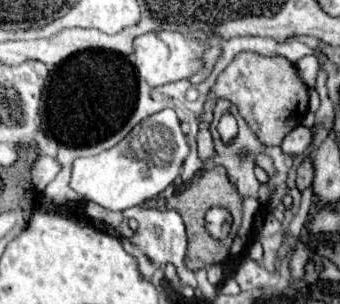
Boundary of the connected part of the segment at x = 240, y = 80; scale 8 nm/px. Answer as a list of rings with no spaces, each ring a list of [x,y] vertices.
[[[253,52],[239,54],[217,78],[213,90],[209,92],[209,100],[205,104],[205,114],[201,116],[201,128],[199,128],[199,156],[203,160],[213,156],[213,144],[211,144],[211,134],[207,130],[207,122],[213,116],[213,106],[217,98],[231,100],[237,108],[239,114],[247,120],[251,130],[257,134],[259,140],[263,140],[265,146],[279,146],[281,140],[295,128],[299,122],[305,118],[307,112],[307,102],[309,94],[301,78],[297,76],[295,66],[279,56],[259,56]]]

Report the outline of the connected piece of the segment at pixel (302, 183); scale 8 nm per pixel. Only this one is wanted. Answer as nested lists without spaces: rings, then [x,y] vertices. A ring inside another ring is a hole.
[[[305,158],[301,162],[301,166],[297,168],[297,188],[303,192],[311,182],[313,182],[313,162],[309,158]]]

